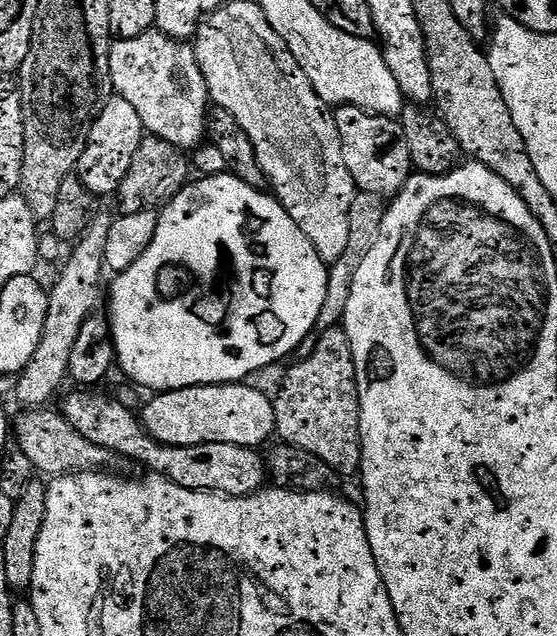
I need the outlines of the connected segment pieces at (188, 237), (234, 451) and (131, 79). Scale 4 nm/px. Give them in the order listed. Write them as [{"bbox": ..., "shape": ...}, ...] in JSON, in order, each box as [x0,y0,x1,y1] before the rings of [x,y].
[{"bbox":[110,171,329,394],"shape":[[[221,171],[221,176],[208,176],[205,180],[193,179],[184,185],[180,193],[165,204],[160,212],[158,230],[154,230],[154,242],[130,266],[119,273],[112,284],[112,314],[110,313],[111,341],[115,344],[115,363],[136,384],[149,388],[149,393],[159,394],[170,390],[183,388],[197,388],[203,384],[235,384],[247,381],[248,376],[284,360],[288,355],[295,353],[300,343],[308,336],[313,335],[318,314],[322,314],[322,302],[326,302],[326,286],[328,285],[329,265],[318,258],[318,250],[310,246],[310,238],[298,230],[298,222],[286,214],[275,195],[267,191],[250,186],[242,182],[242,178],[232,175],[231,172]]]},{"bbox":[62,390,266,496],"shape":[[[74,390],[64,400],[62,415],[78,434],[90,438],[94,446],[102,446],[110,450],[117,457],[126,456],[130,460],[148,468],[149,473],[166,478],[186,490],[195,492],[218,492],[222,496],[252,496],[261,491],[266,484],[266,460],[257,449],[246,446],[230,446],[226,442],[210,442],[209,444],[199,444],[198,446],[166,446],[158,442],[146,429],[144,421],[139,415],[136,416],[120,400],[111,400],[108,396],[99,396],[96,390]]]},{"bbox":[110,30,210,150],"shape":[[[159,30],[147,32],[138,38],[116,40],[110,50],[110,78],[115,95],[126,98],[126,102],[138,110],[138,118],[142,118],[147,135],[157,136],[185,150],[205,143],[210,97],[206,78],[198,66],[196,50],[191,43],[170,38]]]}]

